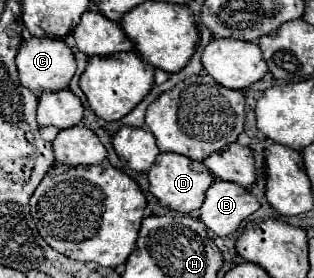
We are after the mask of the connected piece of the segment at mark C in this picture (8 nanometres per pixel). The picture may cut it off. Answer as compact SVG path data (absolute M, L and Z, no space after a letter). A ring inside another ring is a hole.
M29 38L21 44L17 58L17 72L19 72L19 82L33 90L35 94L41 94L43 90L63 90L69 86L73 74L75 74L75 58L71 48L59 40L59 38Z

